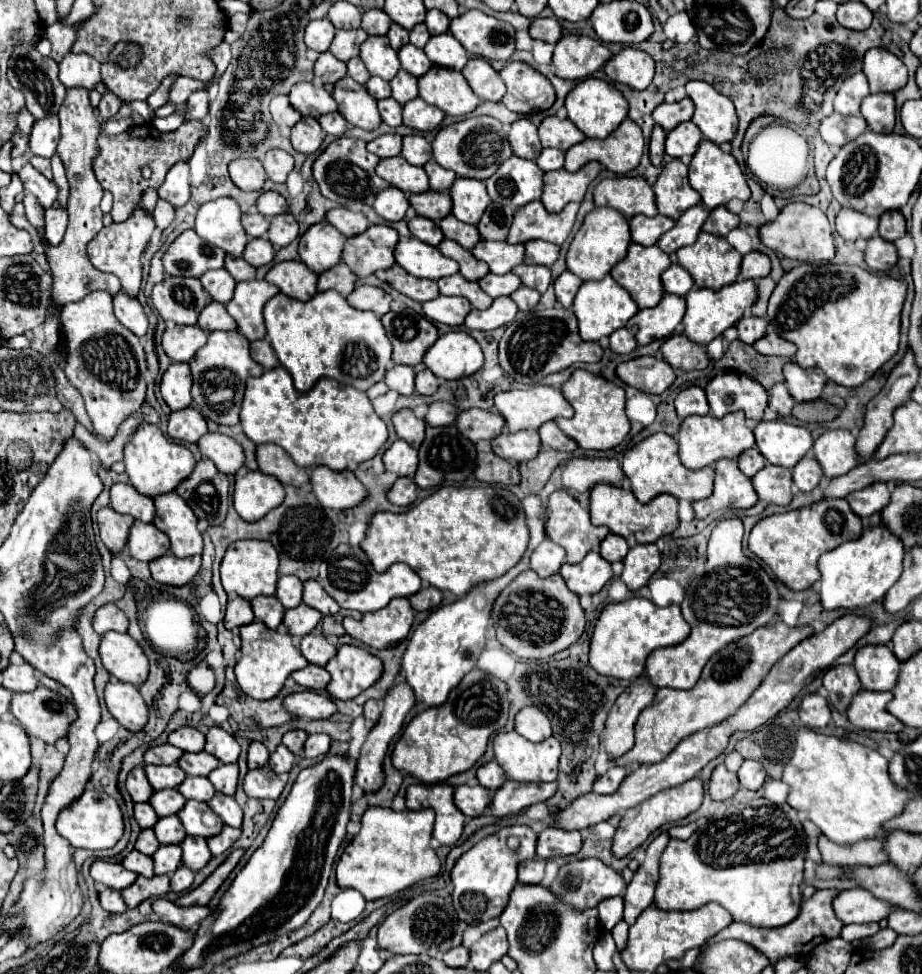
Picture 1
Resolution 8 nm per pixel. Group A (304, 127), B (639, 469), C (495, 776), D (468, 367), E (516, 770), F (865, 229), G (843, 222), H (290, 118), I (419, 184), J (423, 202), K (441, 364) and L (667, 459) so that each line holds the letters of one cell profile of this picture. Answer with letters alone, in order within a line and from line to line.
A
B L
C
D K
E
F G
H
I
J

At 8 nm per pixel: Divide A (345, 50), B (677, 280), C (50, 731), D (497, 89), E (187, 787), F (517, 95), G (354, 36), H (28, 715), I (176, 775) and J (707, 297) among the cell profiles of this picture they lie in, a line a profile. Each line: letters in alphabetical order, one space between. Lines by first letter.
A G
B
C H
D
E
F
I
J

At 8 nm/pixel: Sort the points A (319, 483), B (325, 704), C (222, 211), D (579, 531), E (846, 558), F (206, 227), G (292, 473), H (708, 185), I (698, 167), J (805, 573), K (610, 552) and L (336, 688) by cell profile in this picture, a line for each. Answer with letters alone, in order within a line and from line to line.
A
B
C F
D
E
G
H I
J
K
L

